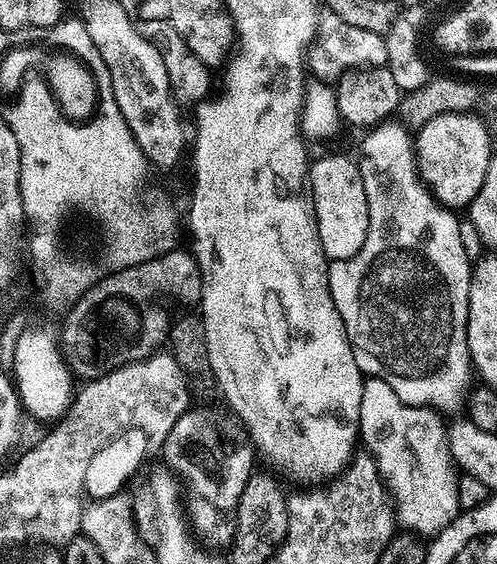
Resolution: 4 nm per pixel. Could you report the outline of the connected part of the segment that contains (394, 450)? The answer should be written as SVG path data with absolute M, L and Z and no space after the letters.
M400 405L397 410L396 422L384 441L384 449L375 450L374 456L395 501L399 524L421 538L431 539L462 512L458 499L458 470L452 464L452 456L448 450L446 421L444 417L437 420L432 413L425 413L423 405Z

